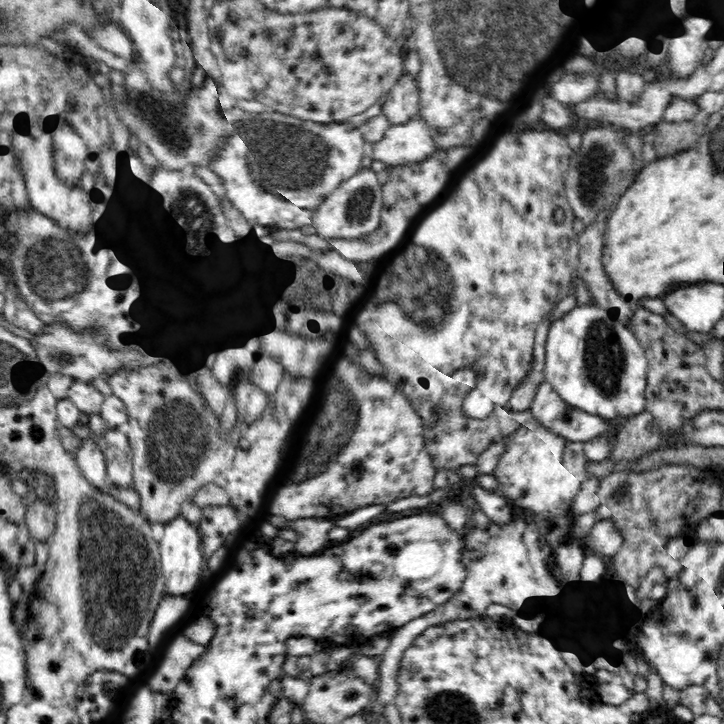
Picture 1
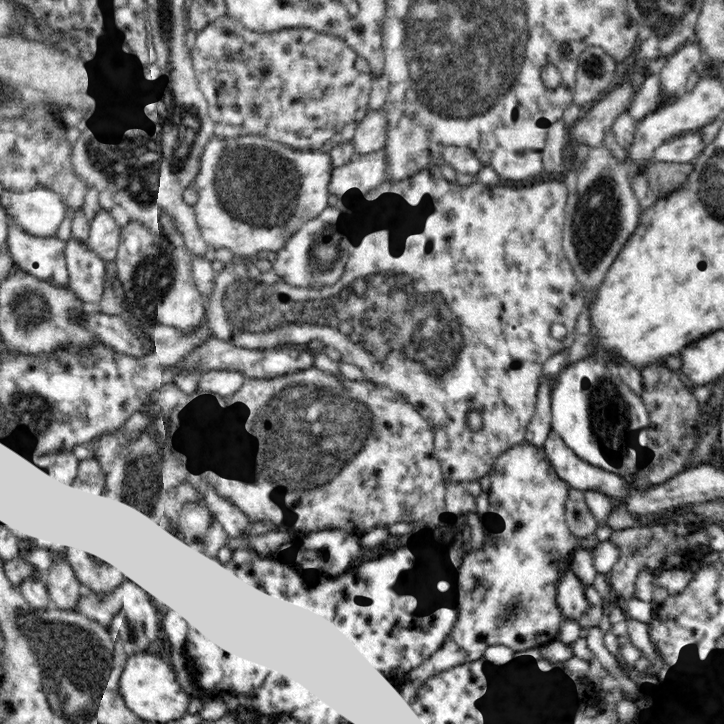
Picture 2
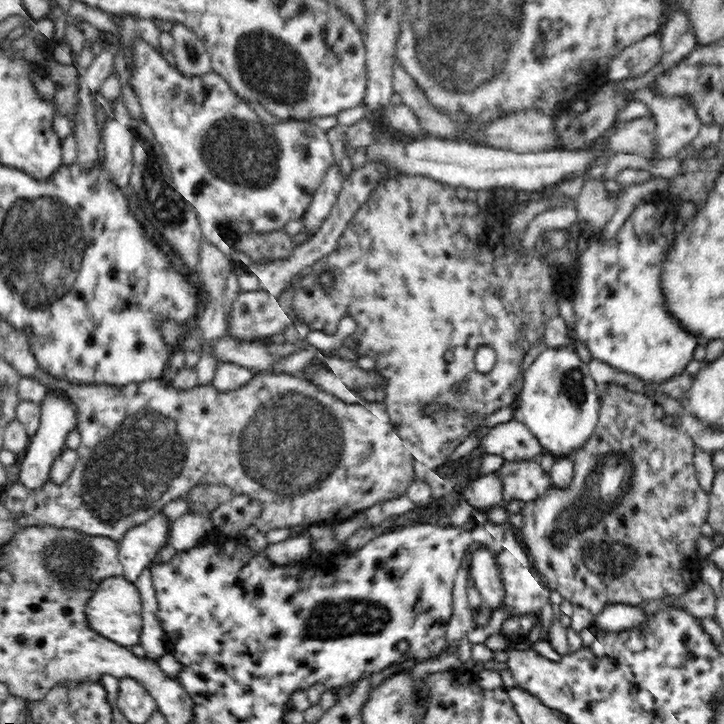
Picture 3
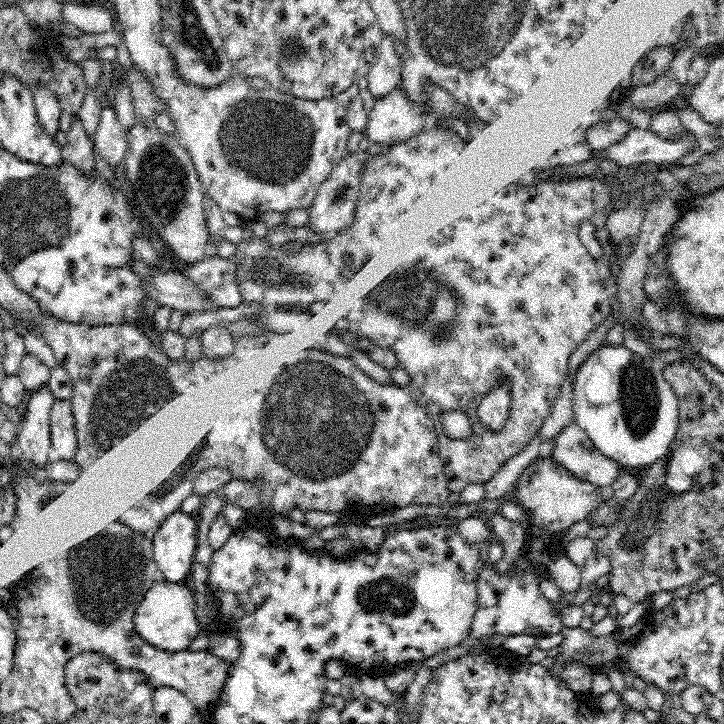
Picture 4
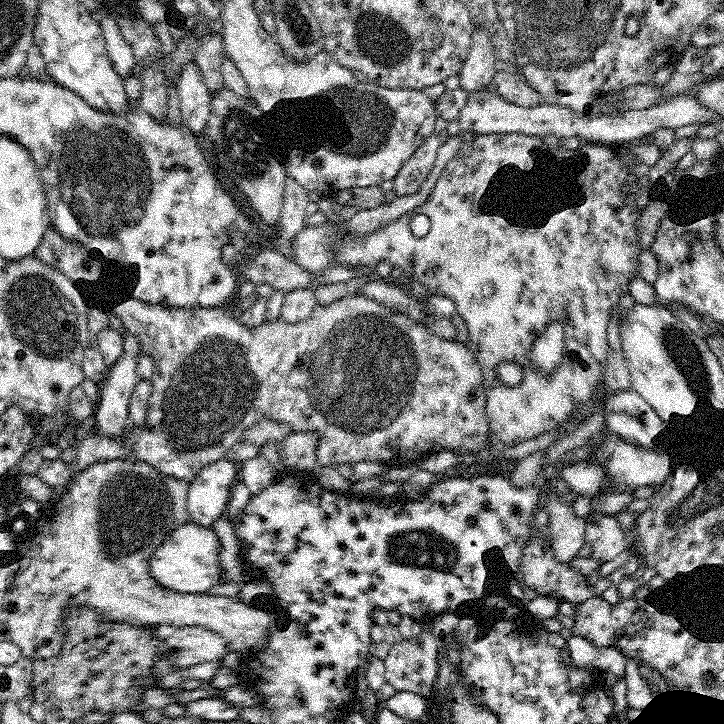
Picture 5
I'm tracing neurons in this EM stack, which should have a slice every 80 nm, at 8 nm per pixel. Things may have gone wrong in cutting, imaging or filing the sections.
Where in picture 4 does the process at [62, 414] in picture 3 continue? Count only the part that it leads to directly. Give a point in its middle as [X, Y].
[34, 444]

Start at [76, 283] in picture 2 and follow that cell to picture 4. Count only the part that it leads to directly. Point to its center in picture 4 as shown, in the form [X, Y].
[79, 152]

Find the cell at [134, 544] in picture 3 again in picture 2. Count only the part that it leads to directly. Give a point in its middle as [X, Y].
[137, 623]

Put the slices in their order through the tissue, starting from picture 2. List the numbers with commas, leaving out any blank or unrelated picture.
2, 1, 4, 5, 3

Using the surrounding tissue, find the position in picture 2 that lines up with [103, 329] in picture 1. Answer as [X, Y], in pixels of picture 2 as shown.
[75, 377]

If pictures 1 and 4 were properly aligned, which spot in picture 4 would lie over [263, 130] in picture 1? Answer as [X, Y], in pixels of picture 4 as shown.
[259, 112]

